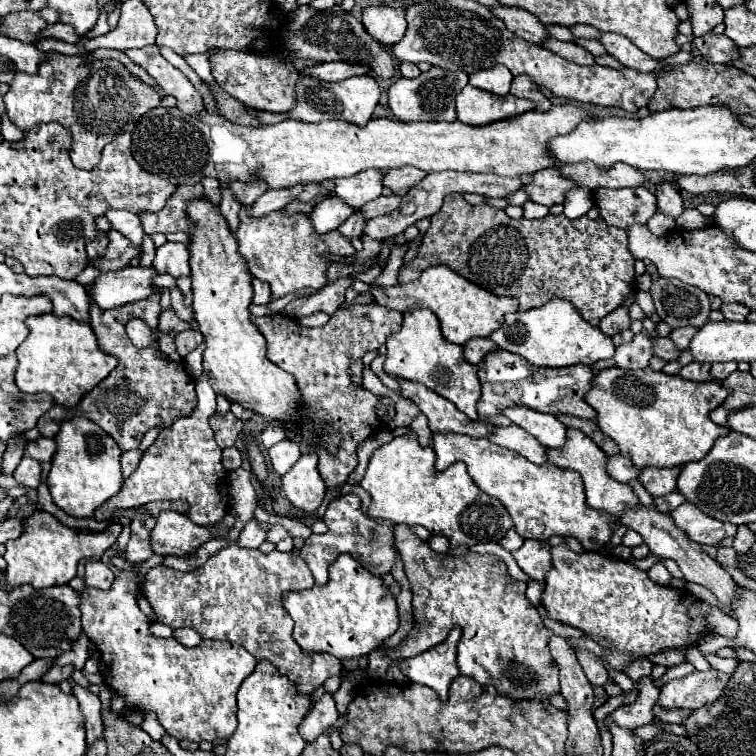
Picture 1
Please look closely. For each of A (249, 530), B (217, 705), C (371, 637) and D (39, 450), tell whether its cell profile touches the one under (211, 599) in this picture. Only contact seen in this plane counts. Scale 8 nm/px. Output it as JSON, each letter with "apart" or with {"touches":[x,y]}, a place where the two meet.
{"A":{"touches":[245,546]},"B":{"touches":[233,642]},"C":{"touches":[293,624]},"D":"apart"}

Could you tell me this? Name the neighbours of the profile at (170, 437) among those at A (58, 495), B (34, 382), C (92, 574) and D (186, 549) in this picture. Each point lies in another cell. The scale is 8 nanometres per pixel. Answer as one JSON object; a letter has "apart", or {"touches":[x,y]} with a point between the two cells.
{"A":{"touches":[109,498]},"B":"apart","C":"apart","D":{"touches":[199,523]}}

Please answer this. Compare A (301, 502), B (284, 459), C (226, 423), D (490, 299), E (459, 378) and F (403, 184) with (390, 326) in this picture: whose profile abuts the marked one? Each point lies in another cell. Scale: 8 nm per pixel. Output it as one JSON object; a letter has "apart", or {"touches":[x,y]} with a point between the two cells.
{"A":{"touches":[318,465]},"B":{"touches":[296,442]},"C":"apart","D":{"touches":[387,307]},"E":{"touches":[397,330]},"F":"apart"}

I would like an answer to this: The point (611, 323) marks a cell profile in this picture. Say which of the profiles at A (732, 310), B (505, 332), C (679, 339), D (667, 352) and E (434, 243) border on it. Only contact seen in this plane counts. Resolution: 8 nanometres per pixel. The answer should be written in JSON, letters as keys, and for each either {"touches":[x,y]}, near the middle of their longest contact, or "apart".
{"A":"apart","B":{"touches":[603,332]},"C":"apart","D":"apart","E":{"touches":[615,309]}}

